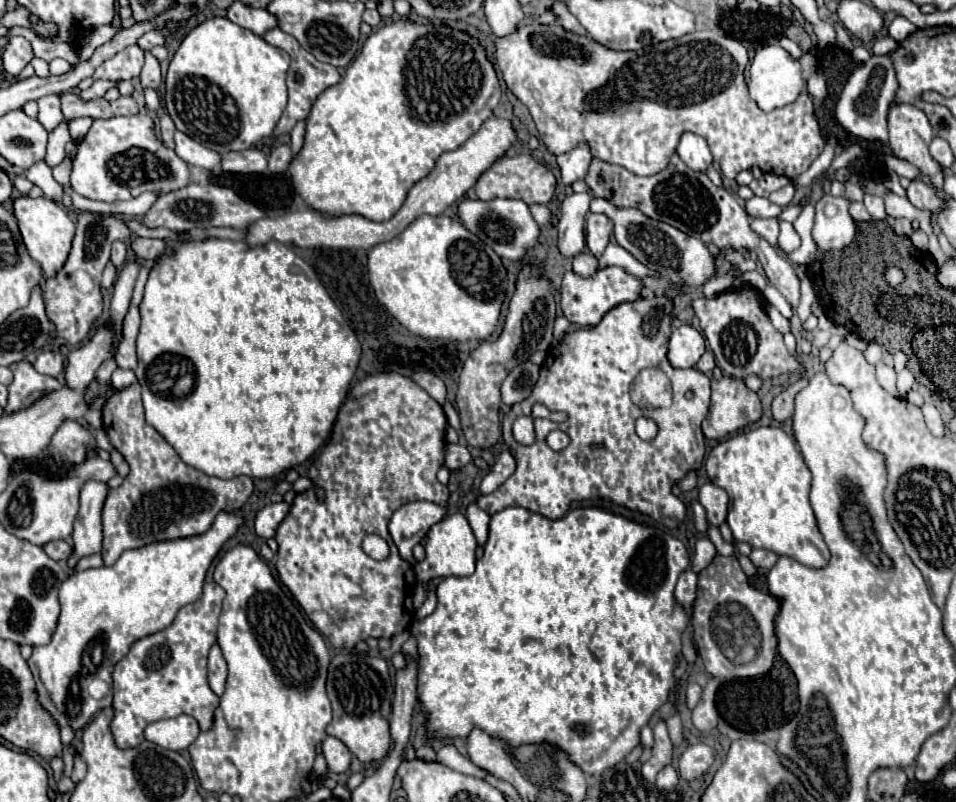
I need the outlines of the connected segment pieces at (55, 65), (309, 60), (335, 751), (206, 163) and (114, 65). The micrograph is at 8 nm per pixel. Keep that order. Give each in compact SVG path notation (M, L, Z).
M62 58L53 59L48 63L48 66L49 72L53 76L60 76L65 74L71 68L71 64Z
M272 28L270 32L266 32L264 40L266 40L268 44L276 46L276 48L282 48L282 50L288 52L290 58L292 58L292 64L290 64L290 70L288 70L288 80L286 80L286 84L288 84L288 106L286 106L286 110L284 110L284 114L282 114L280 122L276 124L274 134L272 134L272 136L282 136L282 134L290 134L292 128L294 128L294 124L296 124L298 120L306 120L306 118L308 118L310 108L312 108L314 100L318 98L318 94L324 92L324 90L330 88L330 86L338 84L340 74L338 74L338 70L336 70L332 64L318 62L310 52L306 52L304 48L300 48L300 44L296 42L294 36L288 36L288 34L282 32L280 28Z
M328 736L328 738L322 742L322 756L326 758L326 764L328 764L328 768L330 768L332 772L336 772L336 774L348 772L352 754L350 754L350 750L348 750L338 738Z
M176 132L174 134L174 142L176 142L176 154L190 166L198 166L198 168L206 168L206 170L212 170L214 166L220 164L220 154L218 152L212 152L204 146L200 146L198 142L194 142L192 138L188 138L186 134L182 132Z
M128 46L122 52L118 52L112 60L106 60L96 72L94 80L124 80L124 78L136 78L142 72L144 66L144 50L136 46Z

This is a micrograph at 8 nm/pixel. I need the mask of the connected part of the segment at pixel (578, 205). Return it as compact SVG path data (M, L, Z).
M572 194L562 202L562 216L558 220L558 250L566 258L580 254L586 246L584 216L588 214L588 206L588 194Z

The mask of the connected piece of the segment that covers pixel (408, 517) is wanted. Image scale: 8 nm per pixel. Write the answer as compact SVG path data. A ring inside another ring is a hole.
M408 502L400 506L388 520L388 532L398 546L400 558L414 564L412 548L428 534L428 530L440 522L446 514L444 506L432 502Z

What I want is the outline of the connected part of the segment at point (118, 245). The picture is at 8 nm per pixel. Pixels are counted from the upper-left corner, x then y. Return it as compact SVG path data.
M116 240L116 242L112 244L112 256L110 256L110 260L114 262L116 268L120 268L120 266L126 262L126 244L124 244L124 242Z

